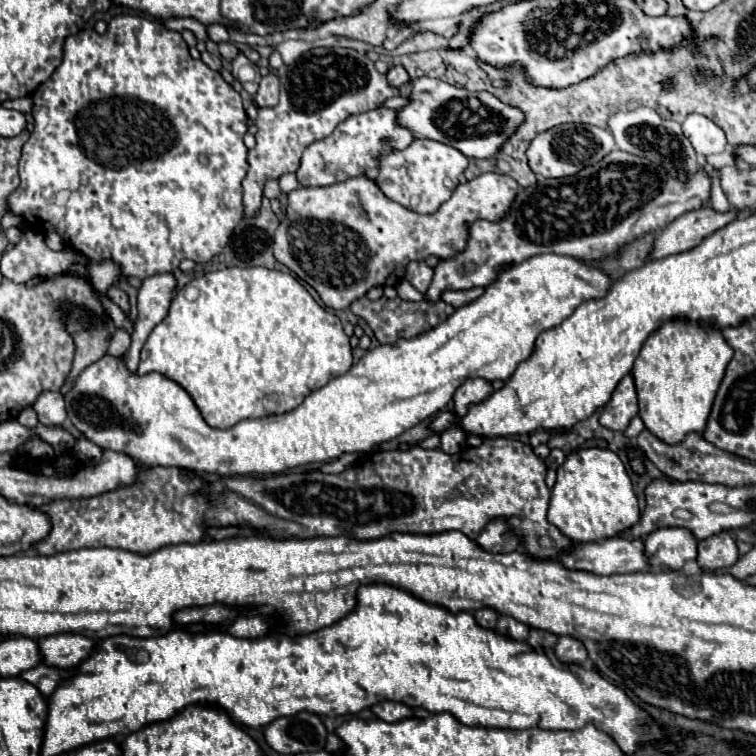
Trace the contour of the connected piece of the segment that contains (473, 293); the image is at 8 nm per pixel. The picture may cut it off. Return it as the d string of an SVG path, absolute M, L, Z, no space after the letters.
M484 287L478 289L468 289L468 291L446 291L442 295L442 299L454 307L462 307L466 303L472 303L474 299L478 299L484 293Z

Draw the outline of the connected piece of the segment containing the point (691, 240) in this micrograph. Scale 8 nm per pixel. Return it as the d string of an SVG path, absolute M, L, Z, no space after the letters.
M702 207L674 219L656 239L650 251L650 259L662 259L674 253L696 247L704 237L722 229L736 219L736 211L716 213L712 207Z

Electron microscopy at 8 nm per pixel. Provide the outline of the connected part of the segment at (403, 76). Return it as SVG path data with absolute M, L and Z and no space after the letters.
M392 67L388 73L386 73L386 79L388 79L388 85L392 87L402 87L404 83L408 83L408 73L404 71L404 67Z

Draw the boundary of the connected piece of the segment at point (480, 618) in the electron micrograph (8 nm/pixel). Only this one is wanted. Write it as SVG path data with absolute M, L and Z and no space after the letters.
M484 607L484 609L474 611L472 615L474 615L474 619L476 619L476 623L478 623L480 627L484 627L484 629L494 629L494 627L496 627L496 621L498 621L496 611Z

